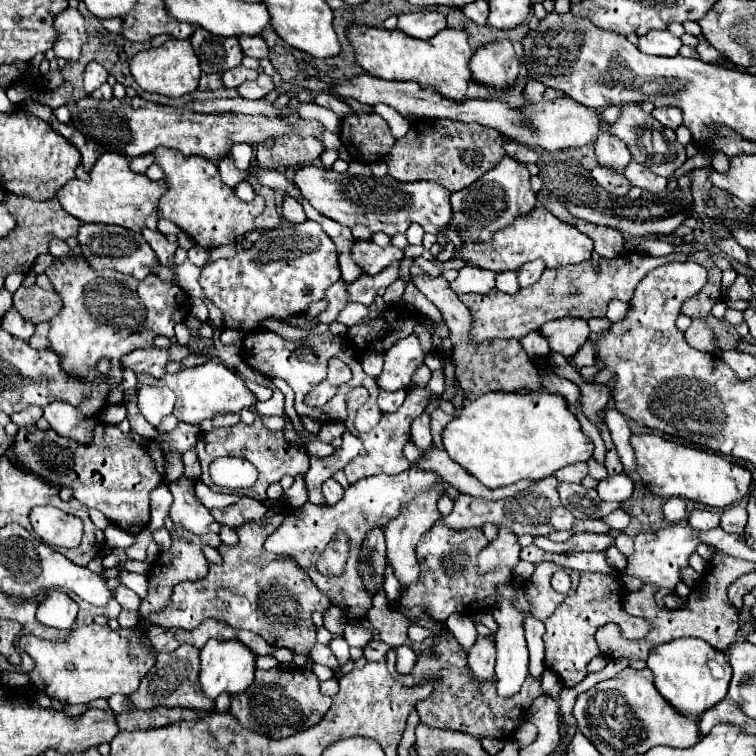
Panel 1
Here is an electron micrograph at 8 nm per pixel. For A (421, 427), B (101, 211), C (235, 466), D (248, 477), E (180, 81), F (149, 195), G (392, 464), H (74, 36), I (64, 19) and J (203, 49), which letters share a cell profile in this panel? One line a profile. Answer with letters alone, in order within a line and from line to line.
A
B F
C D
E
G
H I
J

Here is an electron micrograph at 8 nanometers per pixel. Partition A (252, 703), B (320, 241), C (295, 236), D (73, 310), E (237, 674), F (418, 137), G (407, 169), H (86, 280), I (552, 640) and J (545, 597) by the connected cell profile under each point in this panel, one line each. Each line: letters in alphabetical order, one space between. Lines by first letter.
A
B C
D H
E
F G
I
J

